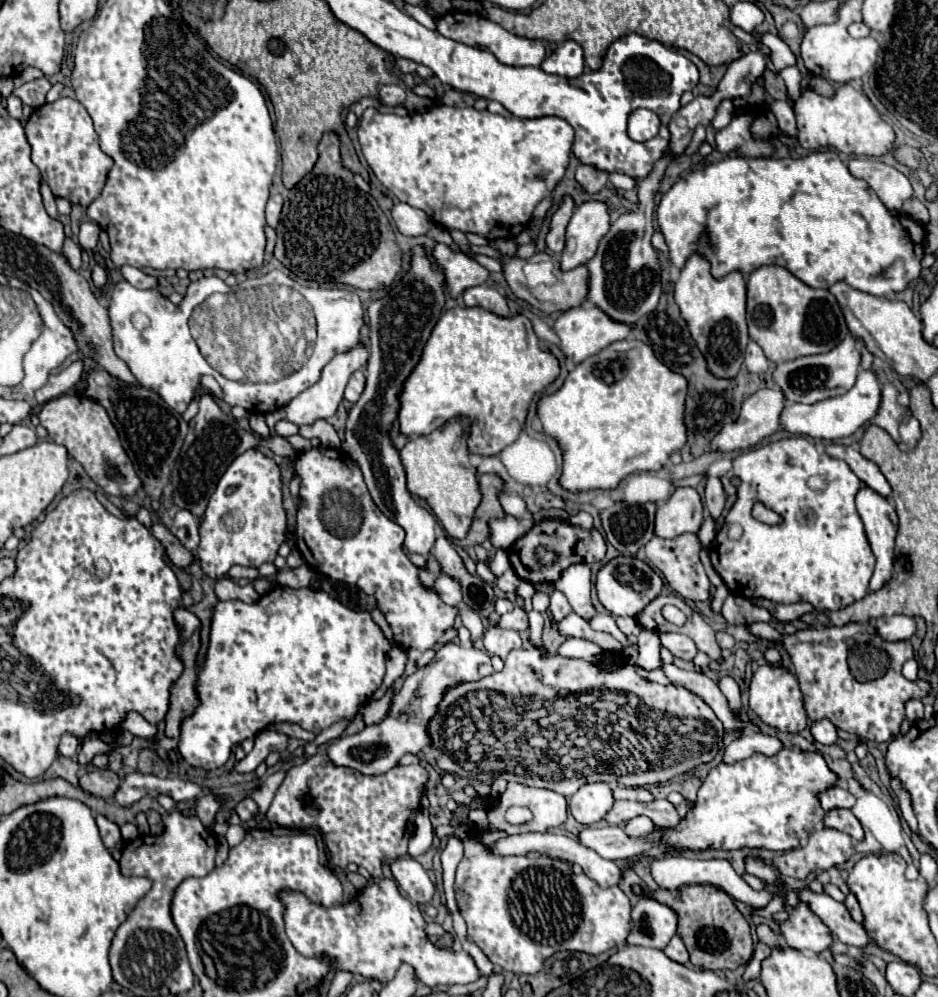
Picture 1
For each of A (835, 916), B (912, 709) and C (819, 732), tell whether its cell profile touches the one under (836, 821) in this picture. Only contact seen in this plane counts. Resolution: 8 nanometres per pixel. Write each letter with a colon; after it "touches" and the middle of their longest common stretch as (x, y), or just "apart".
A: apart
B: apart
C: apart

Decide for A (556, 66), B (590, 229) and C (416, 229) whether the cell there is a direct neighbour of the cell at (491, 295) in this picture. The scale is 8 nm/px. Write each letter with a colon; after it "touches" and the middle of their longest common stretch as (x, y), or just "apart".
A: apart
B: apart
C: apart

